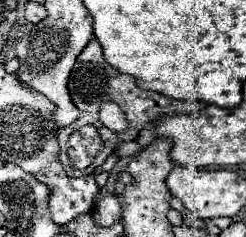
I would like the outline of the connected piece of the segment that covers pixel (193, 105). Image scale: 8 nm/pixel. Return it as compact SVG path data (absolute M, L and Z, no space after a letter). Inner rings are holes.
M91 39L89 45L83 49L83 53L77 57L77 63L75 63L75 69L73 69L73 77L69 81L69 91L71 91L71 97L73 97L73 101L77 105L77 109L81 111L81 115L79 115L77 121L73 121L73 125L65 127L67 133L73 133L75 129L79 129L83 125L93 125L103 135L103 149L95 157L93 167L101 167L103 161L113 153L113 149L115 149L115 145L119 141L133 141L133 139L137 139L139 131L145 129L157 117L173 115L173 113L197 113L197 111L201 111L205 107L205 103L201 103L201 101L177 101L177 99L169 99L169 97L165 97L161 93L155 93L155 91L139 89L135 85L133 77L121 75L121 73L117 73L117 69L109 67L109 63L105 61L101 45L99 45L97 39ZM105 101L117 103L123 109L123 113L127 115L127 123L129 125L127 125L127 129L123 133L113 133L107 127L103 127L103 123L99 121L99 107Z

